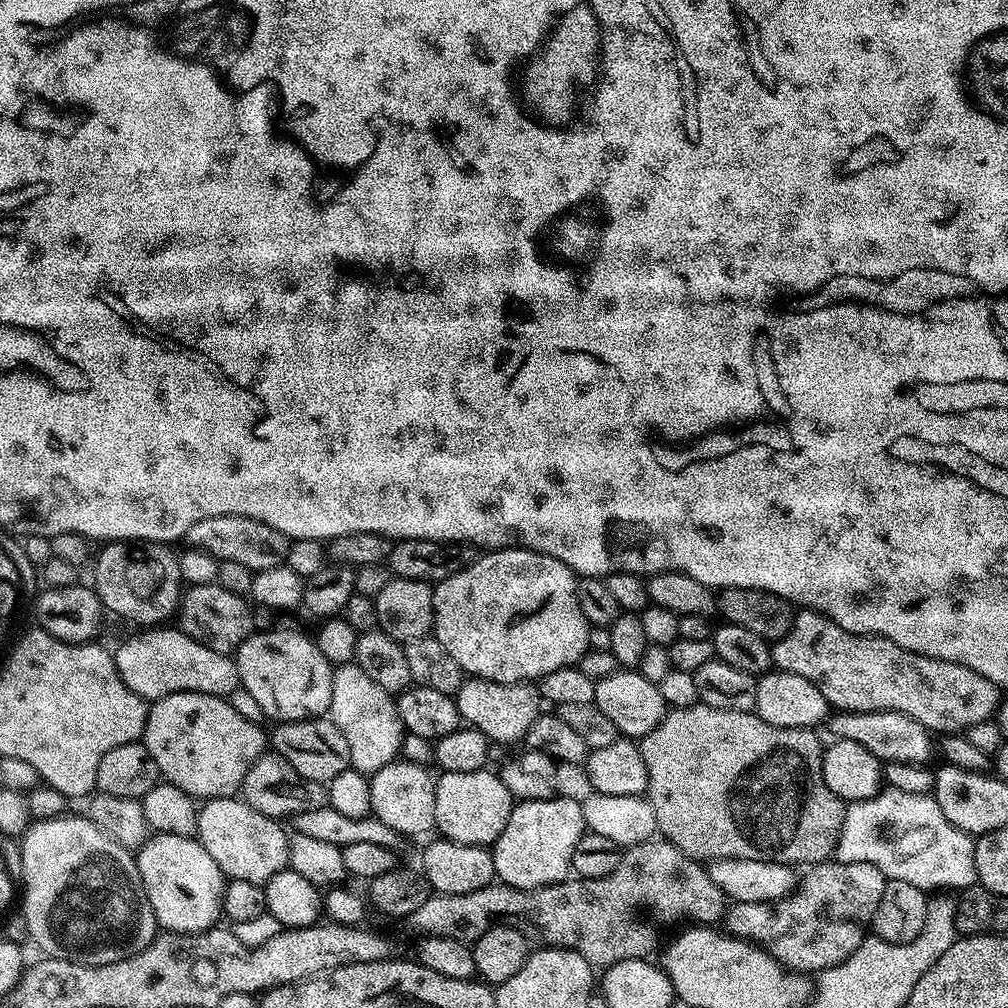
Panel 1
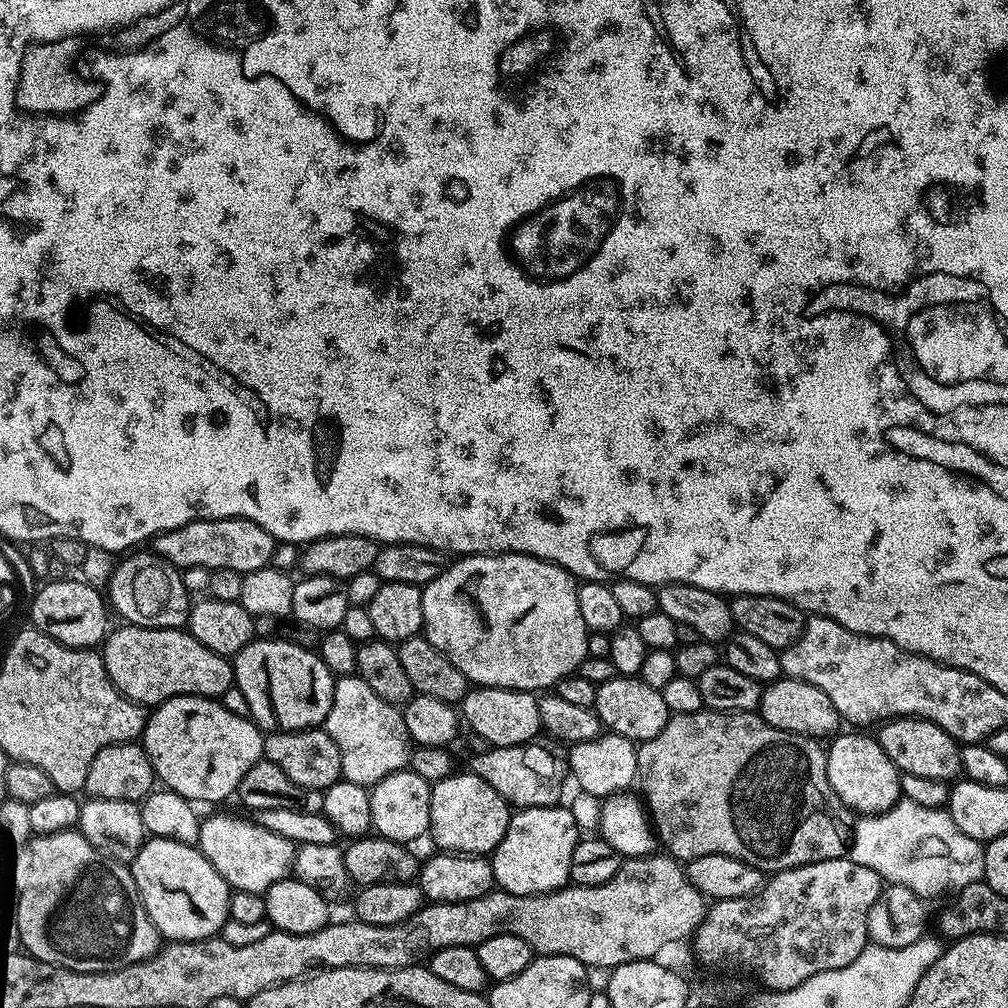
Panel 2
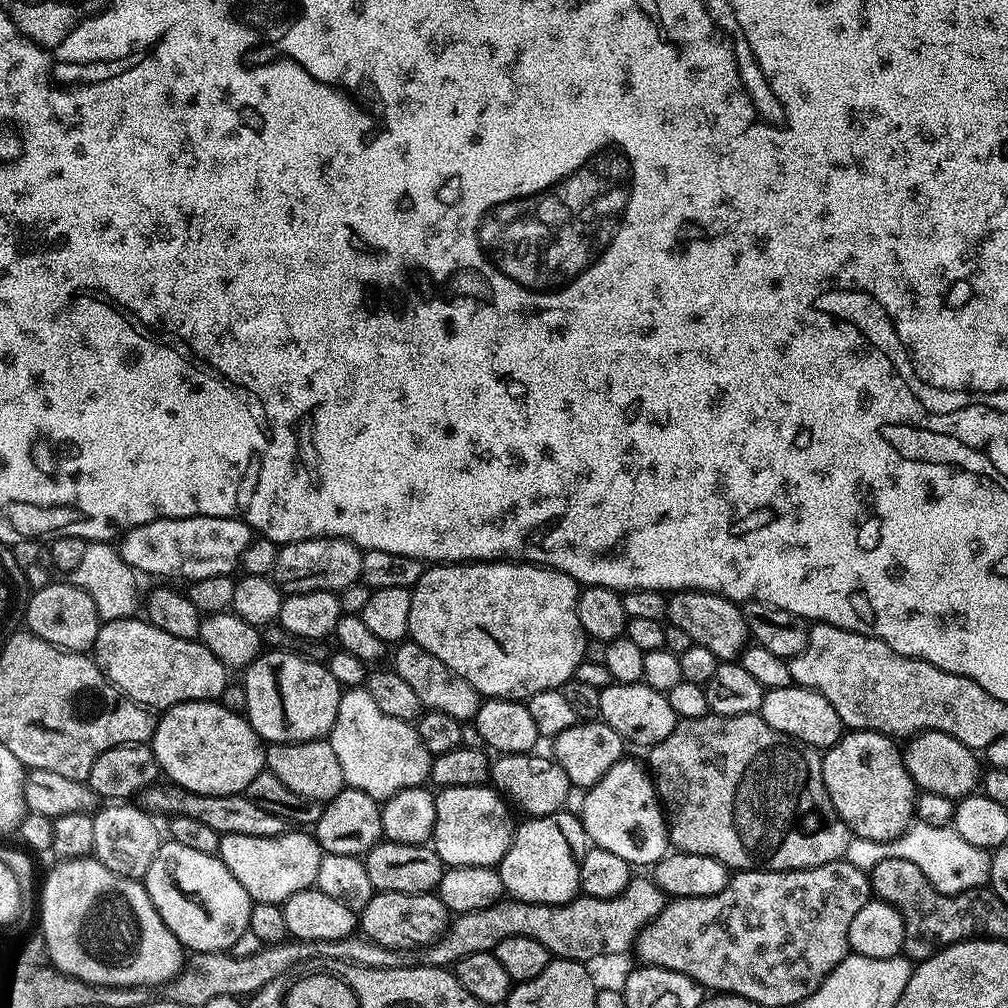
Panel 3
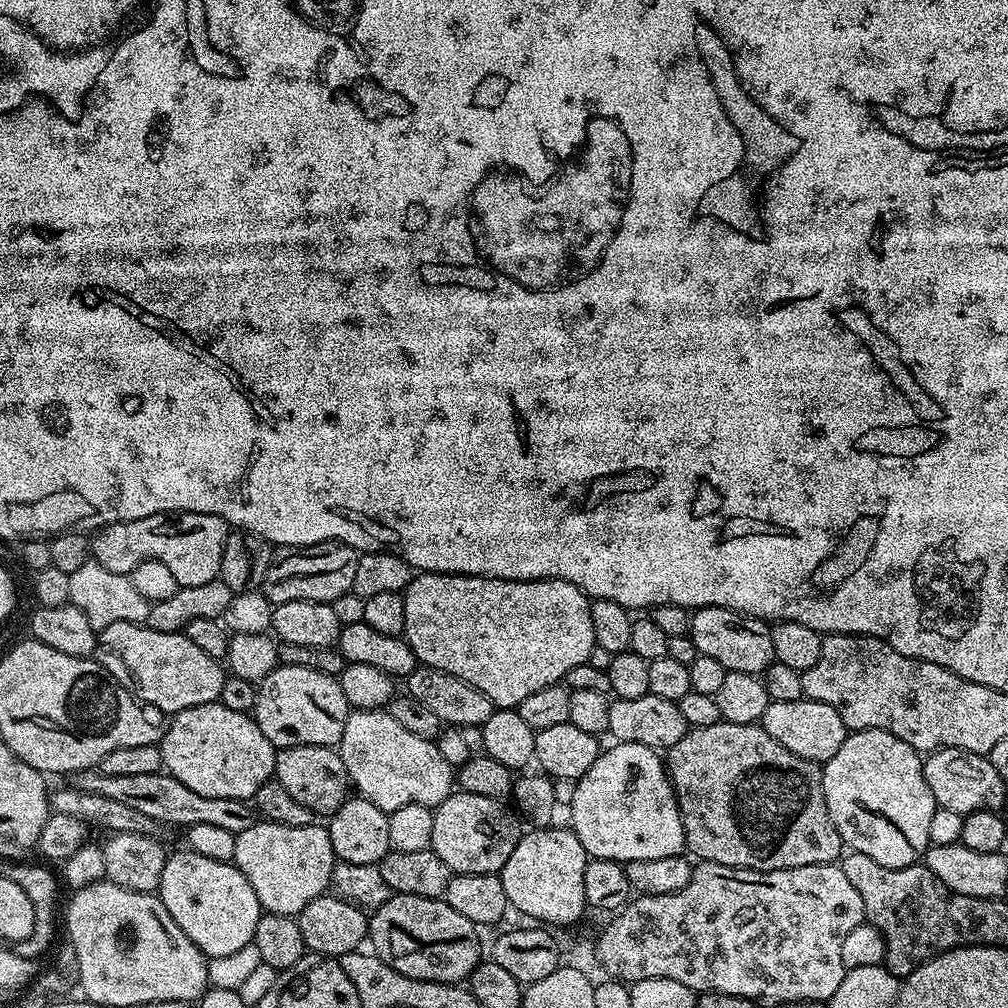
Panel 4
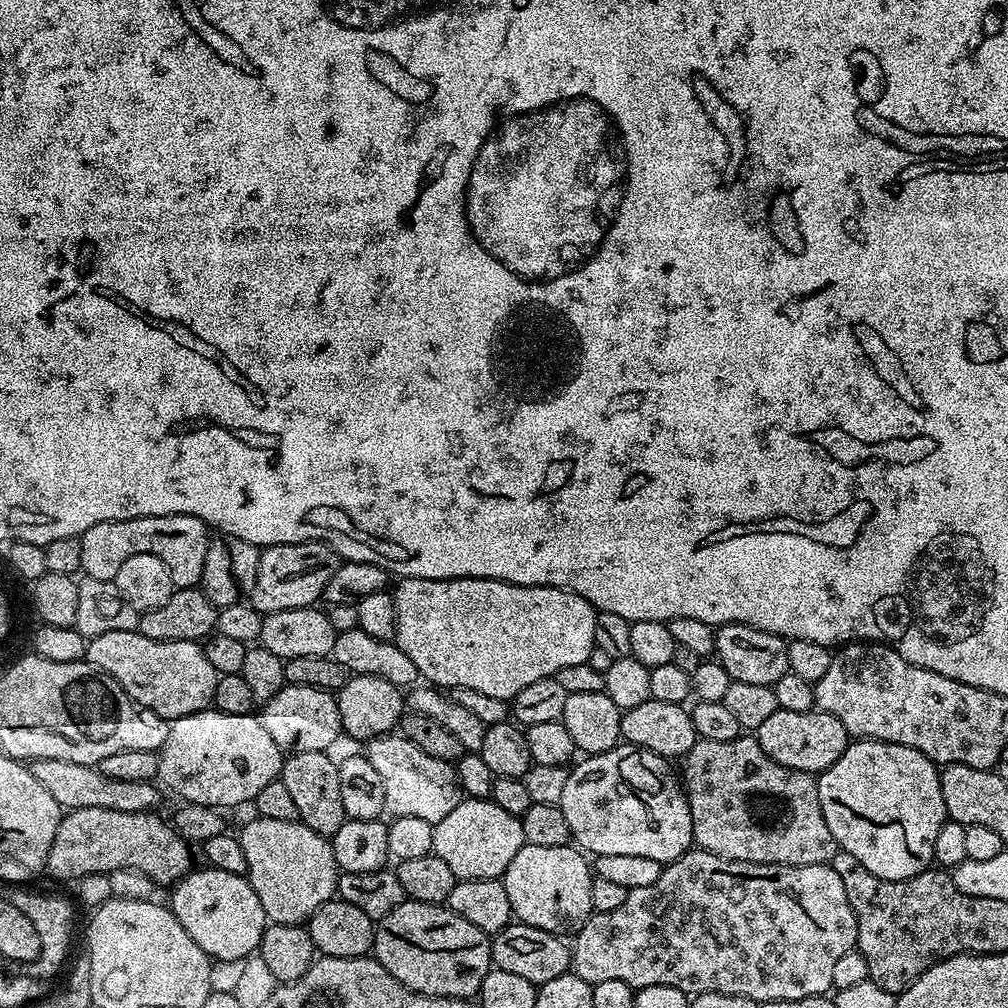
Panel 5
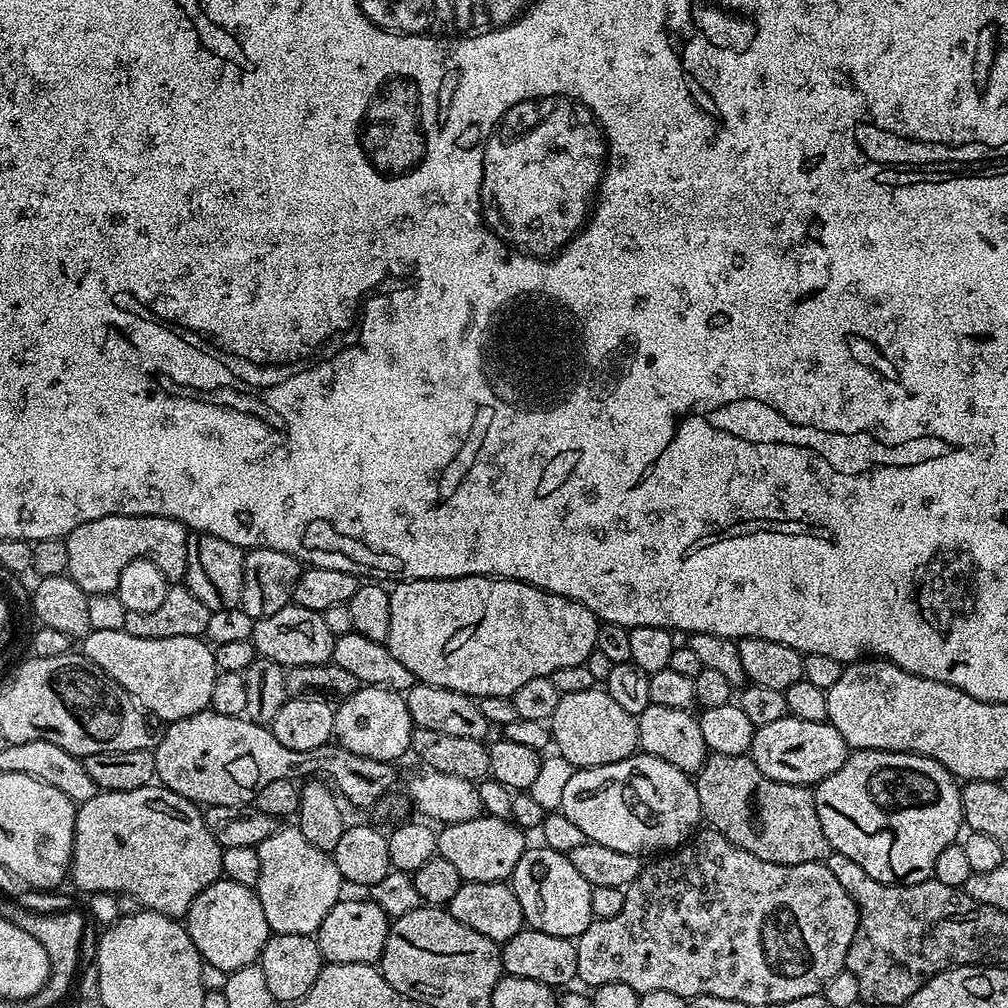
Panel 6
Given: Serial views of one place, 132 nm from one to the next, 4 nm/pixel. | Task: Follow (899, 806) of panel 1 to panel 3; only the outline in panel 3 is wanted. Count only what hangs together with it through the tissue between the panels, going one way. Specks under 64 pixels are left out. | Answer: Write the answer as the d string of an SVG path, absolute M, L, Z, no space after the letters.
M916 822L909 827L897 840L880 842L867 840L857 836L848 843L844 859L856 868L870 870L880 861L880 857L906 858L906 862L914 862L922 874L926 874L928 881L947 896L957 896L971 888L983 888L989 883L988 875L992 869L992 858L989 849L970 846L966 838L957 834L956 829L949 826L926 826Z

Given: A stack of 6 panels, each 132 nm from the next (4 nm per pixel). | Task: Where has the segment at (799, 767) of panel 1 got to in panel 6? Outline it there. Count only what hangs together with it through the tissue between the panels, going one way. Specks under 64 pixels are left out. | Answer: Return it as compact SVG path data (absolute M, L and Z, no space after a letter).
M712 754L695 773L700 815L707 827L720 832L734 846L775 864L819 864L834 849L818 822L816 797L811 787L766 778L751 755Z

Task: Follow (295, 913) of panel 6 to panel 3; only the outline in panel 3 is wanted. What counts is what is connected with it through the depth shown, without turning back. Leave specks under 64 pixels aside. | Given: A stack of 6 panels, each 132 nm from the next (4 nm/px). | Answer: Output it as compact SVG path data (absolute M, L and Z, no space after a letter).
M286 830L280 836L258 838L250 834L226 834L220 838L219 858L242 882L242 890L257 904L283 905L298 890L315 885L322 849L308 830Z

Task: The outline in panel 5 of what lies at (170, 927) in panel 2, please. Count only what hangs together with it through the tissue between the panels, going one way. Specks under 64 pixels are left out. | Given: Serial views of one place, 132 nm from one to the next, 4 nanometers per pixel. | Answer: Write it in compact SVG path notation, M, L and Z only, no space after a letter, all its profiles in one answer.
M211 866L203 867L189 872L171 889L172 912L178 922L182 922L182 930L186 930L213 961L245 961L259 949L266 927L262 902L258 902L258 894L254 894L244 876L226 874L226 870Z

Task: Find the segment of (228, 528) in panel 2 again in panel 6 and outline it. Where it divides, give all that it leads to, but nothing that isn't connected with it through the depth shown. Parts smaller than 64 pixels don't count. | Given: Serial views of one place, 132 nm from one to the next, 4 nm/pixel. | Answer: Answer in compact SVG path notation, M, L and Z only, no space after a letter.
M107 516L78 526L66 538L67 576L91 595L115 593L122 570L135 559L148 559L169 582L183 581L189 529L168 516Z

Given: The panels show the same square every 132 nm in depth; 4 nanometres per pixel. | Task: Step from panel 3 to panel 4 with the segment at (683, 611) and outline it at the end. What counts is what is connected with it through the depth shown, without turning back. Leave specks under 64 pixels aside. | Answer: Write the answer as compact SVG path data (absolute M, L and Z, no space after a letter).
M706 606L691 613L692 625L688 635L692 637L697 653L706 658L718 658L727 672L741 672L760 676L775 661L774 638L769 621L756 616L744 616L733 608Z

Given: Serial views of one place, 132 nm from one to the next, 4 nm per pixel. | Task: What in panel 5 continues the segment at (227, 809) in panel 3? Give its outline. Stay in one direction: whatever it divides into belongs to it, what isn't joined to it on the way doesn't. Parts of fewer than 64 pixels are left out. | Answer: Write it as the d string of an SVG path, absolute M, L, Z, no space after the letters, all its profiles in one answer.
M42 757L40 760L31 761L33 774L54 794L54 802L58 802L61 809L71 810L73 808L102 808L104 810L126 810L127 812L151 812L160 800L161 789L151 780L142 782L126 782L122 778L109 778L102 774L100 767L94 764L79 764L78 762L66 762L62 758Z

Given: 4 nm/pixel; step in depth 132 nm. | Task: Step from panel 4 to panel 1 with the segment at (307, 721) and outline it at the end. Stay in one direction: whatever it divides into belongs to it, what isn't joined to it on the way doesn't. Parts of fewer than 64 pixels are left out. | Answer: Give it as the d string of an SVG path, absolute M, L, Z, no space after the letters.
M278 628L249 634L236 649L234 659L240 675L240 687L250 690L269 721L323 717L332 701L333 665L322 658L322 650L318 650L311 635L303 636L288 628Z

